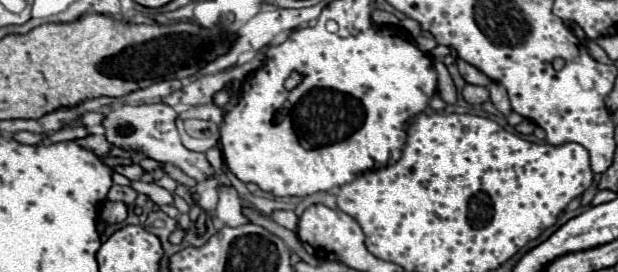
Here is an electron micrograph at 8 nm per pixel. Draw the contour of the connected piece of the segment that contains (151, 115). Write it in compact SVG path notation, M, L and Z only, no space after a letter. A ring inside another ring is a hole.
M159 101L159 103L135 103L135 105L109 107L101 125L103 125L105 137L111 145L115 145L123 151L139 151L159 163L171 163L171 165L179 167L185 175L193 177L197 183L203 183L209 177L217 175L217 171L207 161L205 153L195 153L195 151L189 151L183 147L175 119L177 119L177 111Z

